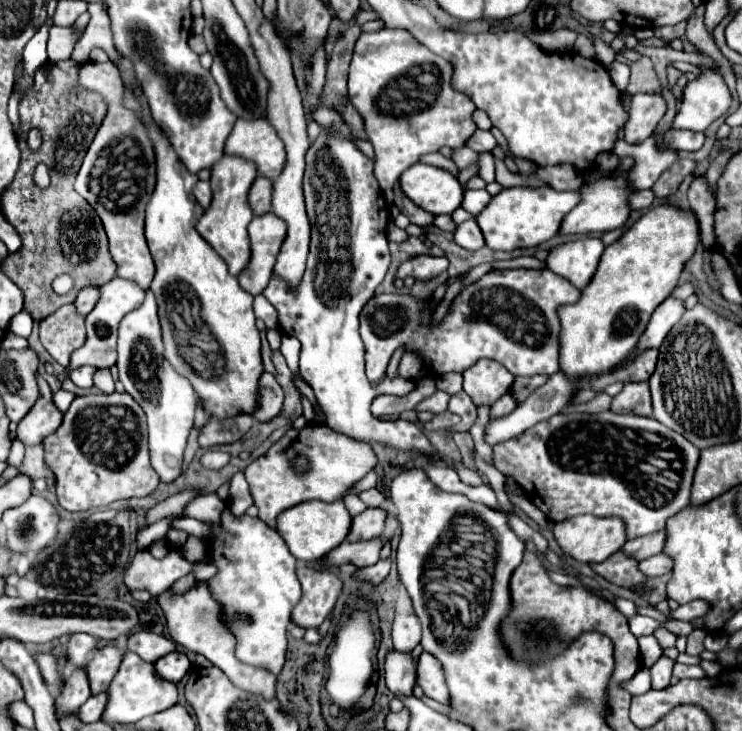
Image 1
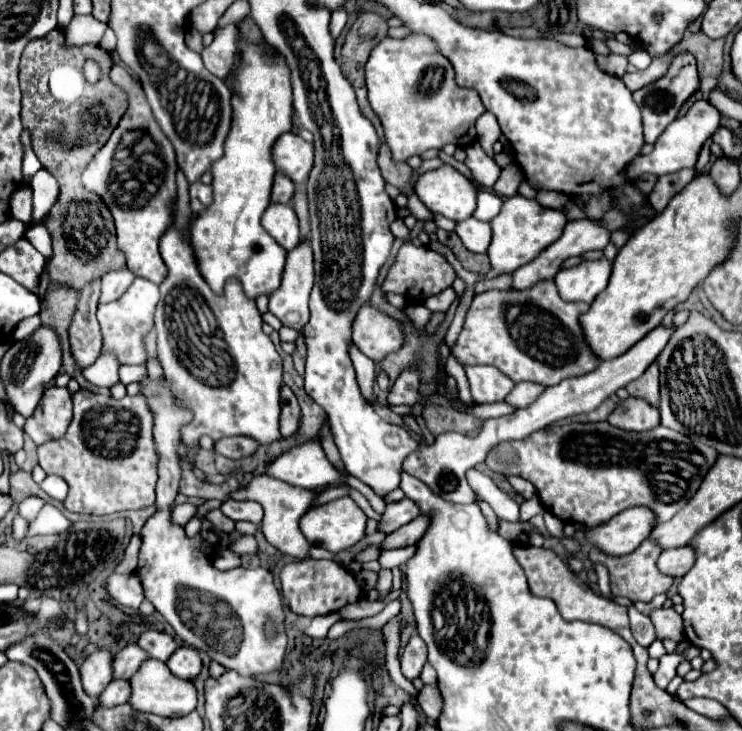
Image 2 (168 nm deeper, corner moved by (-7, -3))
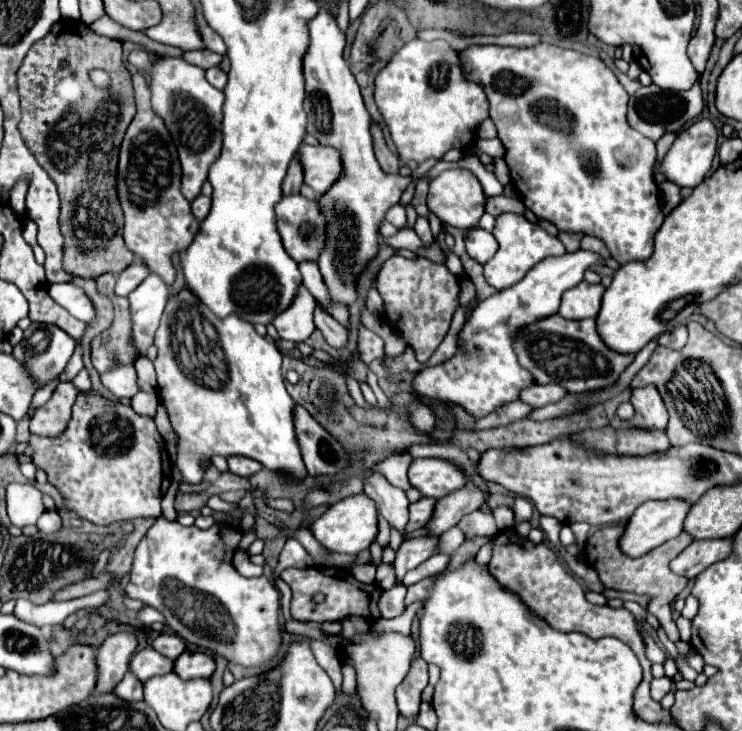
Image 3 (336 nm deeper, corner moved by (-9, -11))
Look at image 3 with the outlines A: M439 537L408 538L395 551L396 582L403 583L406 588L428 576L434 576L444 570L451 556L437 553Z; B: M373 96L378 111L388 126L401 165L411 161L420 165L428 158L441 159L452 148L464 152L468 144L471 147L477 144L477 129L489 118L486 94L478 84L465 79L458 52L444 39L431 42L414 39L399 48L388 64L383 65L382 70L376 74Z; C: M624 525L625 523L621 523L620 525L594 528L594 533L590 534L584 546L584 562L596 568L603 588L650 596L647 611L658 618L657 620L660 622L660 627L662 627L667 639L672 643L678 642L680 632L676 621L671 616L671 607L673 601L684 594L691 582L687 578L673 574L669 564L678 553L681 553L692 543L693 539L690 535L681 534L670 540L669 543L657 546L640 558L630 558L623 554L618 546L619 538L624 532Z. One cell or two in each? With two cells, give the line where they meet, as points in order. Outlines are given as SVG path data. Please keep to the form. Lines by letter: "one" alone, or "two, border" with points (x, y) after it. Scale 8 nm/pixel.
A: two, border (436, 553), (410, 569), (403, 576), (401, 582)
B: one
C: one

